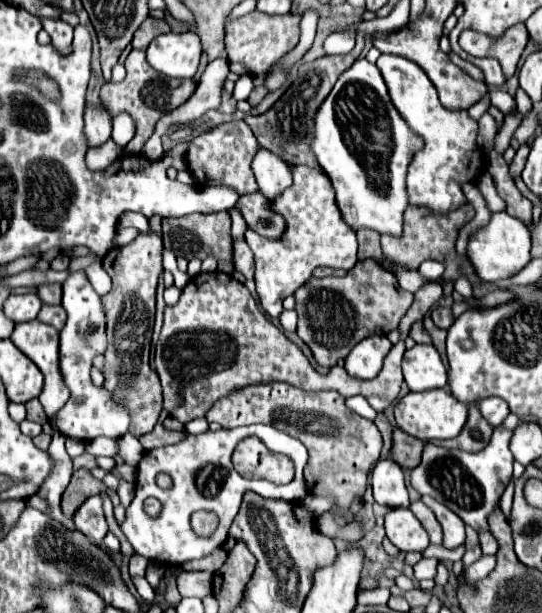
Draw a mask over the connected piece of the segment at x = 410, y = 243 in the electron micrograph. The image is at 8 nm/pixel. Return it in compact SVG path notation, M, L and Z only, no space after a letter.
M463 203L459 209L449 211L449 213L443 213L443 215L429 213L425 207L409 207L409 209L405 211L405 227L403 227L401 239L395 239L395 237L391 237L391 235L381 235L383 253L385 253L385 257L389 257L391 261L397 261L397 263L405 265L407 269L417 269L423 261L435 259L435 261L445 263L445 273L443 273L445 279L453 279L453 281L455 281L455 279L459 277L459 273L465 271L471 283L479 283L479 279L477 279L477 275L473 273L469 261L457 257L457 253L455 253L457 231L459 231L459 227L463 227L463 225L465 225L467 221L471 221L473 217L475 217L475 209L473 209L471 203Z

